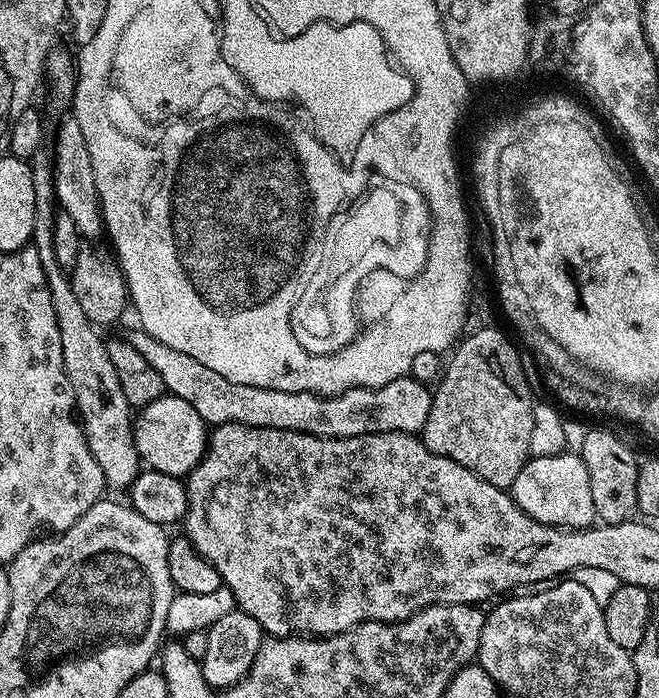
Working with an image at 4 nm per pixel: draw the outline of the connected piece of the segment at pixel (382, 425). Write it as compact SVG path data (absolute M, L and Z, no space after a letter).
M136 330L130 336L130 343L154 370L158 370L165 389L190 402L208 426L245 424L251 428L294 430L322 438L354 438L387 432L420 434L432 405L429 385L411 375L400 376L377 388L351 388L338 396L315 396L313 392L287 392L230 382L222 378L222 374L214 374L210 366L202 366L202 362L158 342L143 330Z

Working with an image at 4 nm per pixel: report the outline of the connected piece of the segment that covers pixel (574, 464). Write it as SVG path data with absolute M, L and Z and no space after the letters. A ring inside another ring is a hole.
M572 450L552 457L531 457L522 466L518 478L514 478L510 495L523 512L543 524L559 528L590 528L598 520L594 497L590 495L590 474L586 472L586 462L582 462L579 454Z

